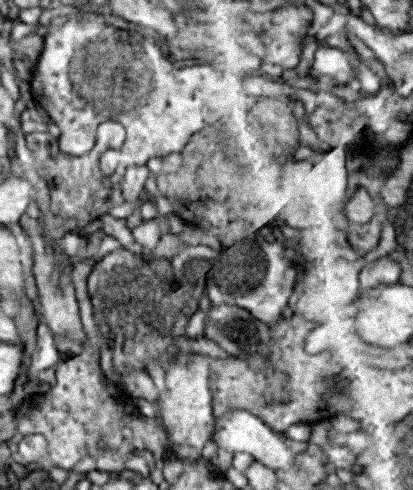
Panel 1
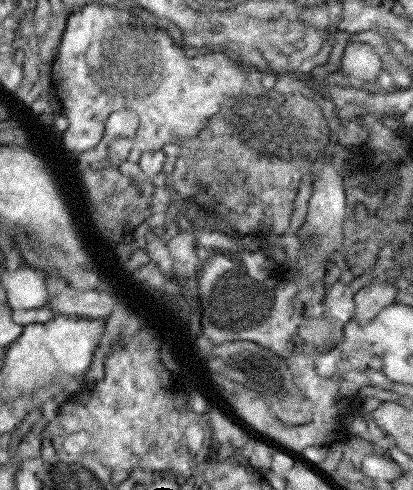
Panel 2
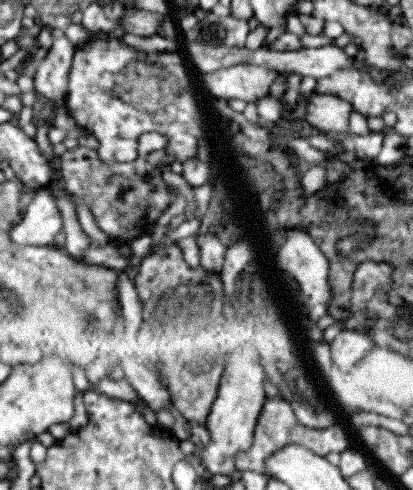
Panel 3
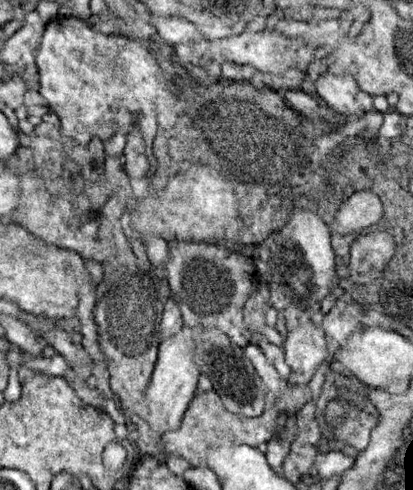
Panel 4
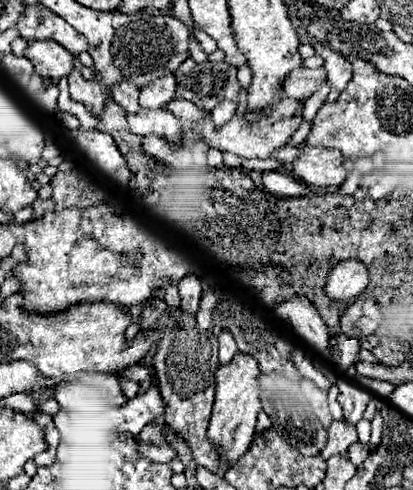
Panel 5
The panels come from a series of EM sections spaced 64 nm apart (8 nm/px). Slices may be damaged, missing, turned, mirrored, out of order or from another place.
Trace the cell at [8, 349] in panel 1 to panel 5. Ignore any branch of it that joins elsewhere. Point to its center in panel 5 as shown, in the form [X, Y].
[1, 449]

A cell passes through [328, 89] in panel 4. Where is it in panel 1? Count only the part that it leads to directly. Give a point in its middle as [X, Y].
[340, 63]

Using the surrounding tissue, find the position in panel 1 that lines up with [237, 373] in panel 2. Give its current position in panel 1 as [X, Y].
[230, 343]

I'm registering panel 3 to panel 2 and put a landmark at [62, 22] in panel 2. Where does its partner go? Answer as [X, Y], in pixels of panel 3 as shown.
[67, 60]

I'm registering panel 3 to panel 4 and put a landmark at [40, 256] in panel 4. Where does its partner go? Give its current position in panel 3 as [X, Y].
[83, 280]

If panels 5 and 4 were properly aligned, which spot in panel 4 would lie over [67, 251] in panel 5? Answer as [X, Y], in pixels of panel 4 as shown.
[48, 200]

